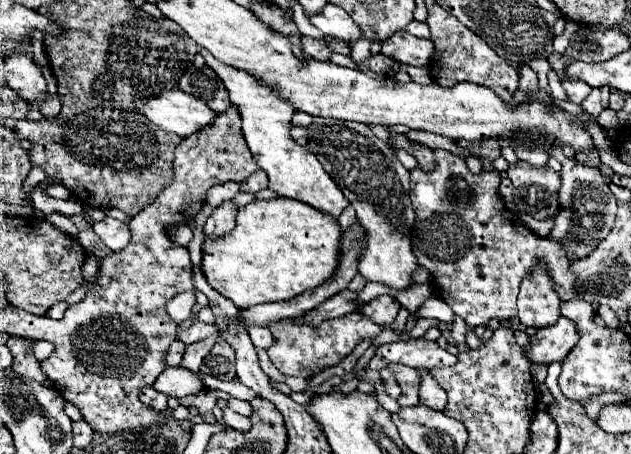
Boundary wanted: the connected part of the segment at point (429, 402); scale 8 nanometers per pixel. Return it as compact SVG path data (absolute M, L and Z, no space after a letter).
M419 368L419 398L421 404L427 408L435 408L435 410L443 410L447 406L447 394L445 390L435 382L435 378L429 374L429 370Z

